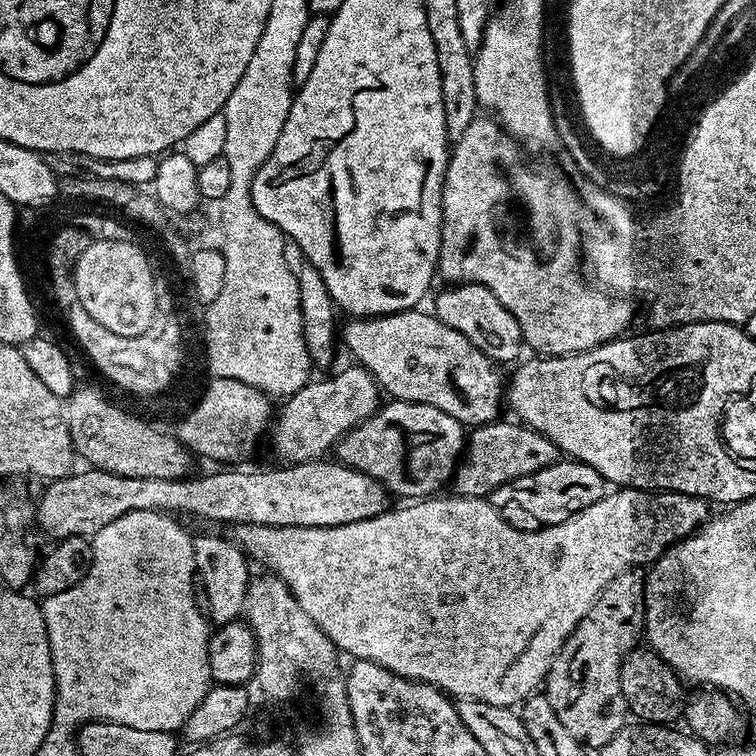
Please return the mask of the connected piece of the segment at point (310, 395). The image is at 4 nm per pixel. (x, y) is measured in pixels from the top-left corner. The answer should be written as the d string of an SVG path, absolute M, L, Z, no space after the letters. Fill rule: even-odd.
M359 366L344 368L329 380L305 384L302 390L283 401L284 409L279 409L270 428L272 452L281 465L305 464L321 459L324 452L333 447L344 433L354 427L354 422L367 420L381 407L382 389L374 377Z

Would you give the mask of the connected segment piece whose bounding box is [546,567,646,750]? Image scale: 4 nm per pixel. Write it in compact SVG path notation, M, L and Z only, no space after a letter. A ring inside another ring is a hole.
M639 567L630 568L628 571L618 574L614 582L610 582L600 591L600 596L586 610L582 622L571 634L568 640L560 648L560 652L554 658L554 662L548 671L546 681L546 695L550 706L554 706L554 712L558 714L558 722L570 730L570 735L583 744L589 750L595 750L606 746L619 734L625 731L627 720L630 720L628 703L622 694L622 662L633 648L641 643L646 632L644 624L644 576Z

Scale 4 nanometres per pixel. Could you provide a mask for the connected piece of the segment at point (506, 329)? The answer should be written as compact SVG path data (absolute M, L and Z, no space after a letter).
M457 284L445 289L445 292L436 296L434 315L446 326L458 330L458 334L470 338L470 342L474 342L474 346L478 346L478 350L482 350L482 354L486 354L491 360L515 361L515 356L522 349L522 341L514 314L510 314L510 310L506 310L506 306L502 306L502 302L481 284Z

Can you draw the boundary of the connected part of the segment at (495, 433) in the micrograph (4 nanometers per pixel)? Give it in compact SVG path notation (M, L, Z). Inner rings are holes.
M501 418L491 424L481 424L471 429L466 440L466 451L454 477L455 495L484 498L503 484L556 463L558 449L554 442L550 442L550 438L523 423L507 424L506 420Z

